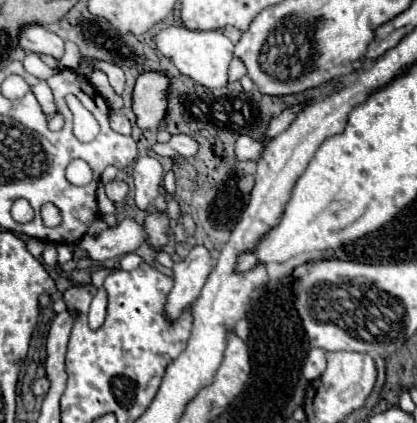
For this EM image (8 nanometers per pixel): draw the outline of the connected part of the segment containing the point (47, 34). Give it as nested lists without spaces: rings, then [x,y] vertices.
[[[23,25],[19,29],[19,47],[39,55],[47,53],[55,59],[63,55],[63,39],[43,25]]]

